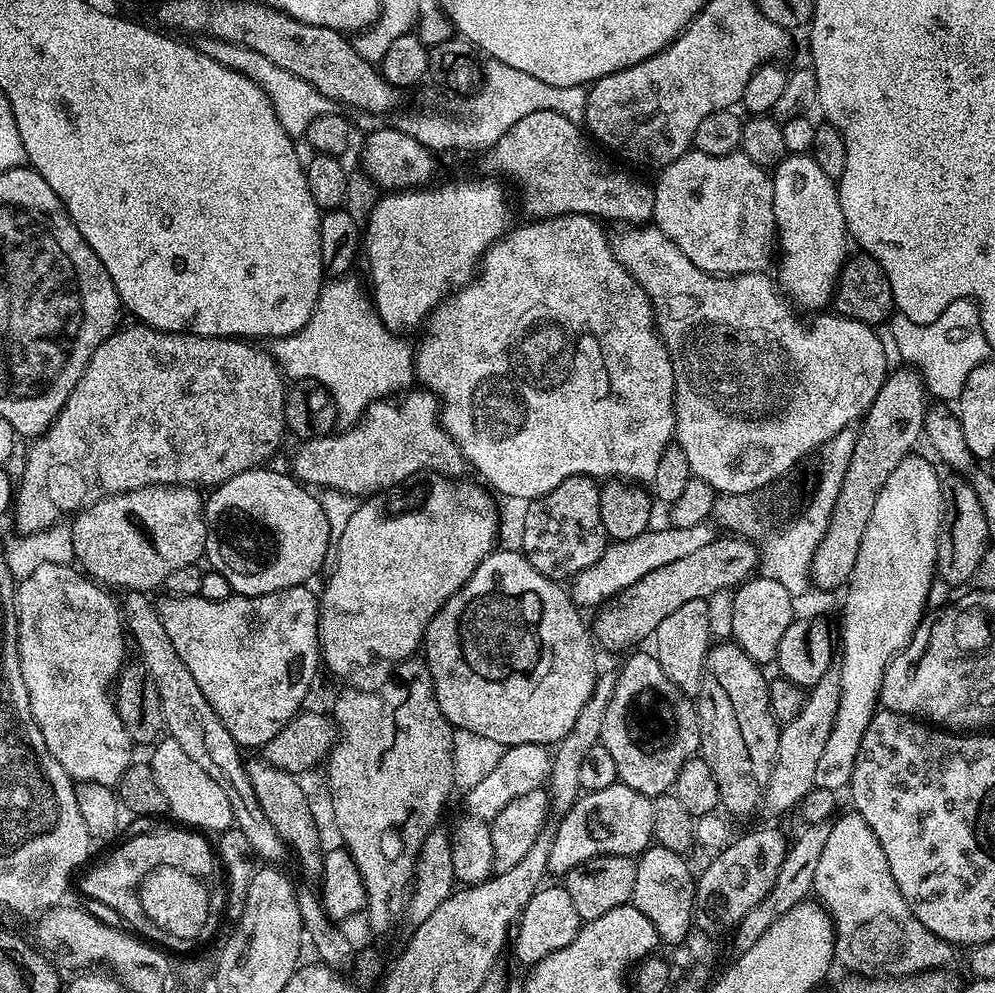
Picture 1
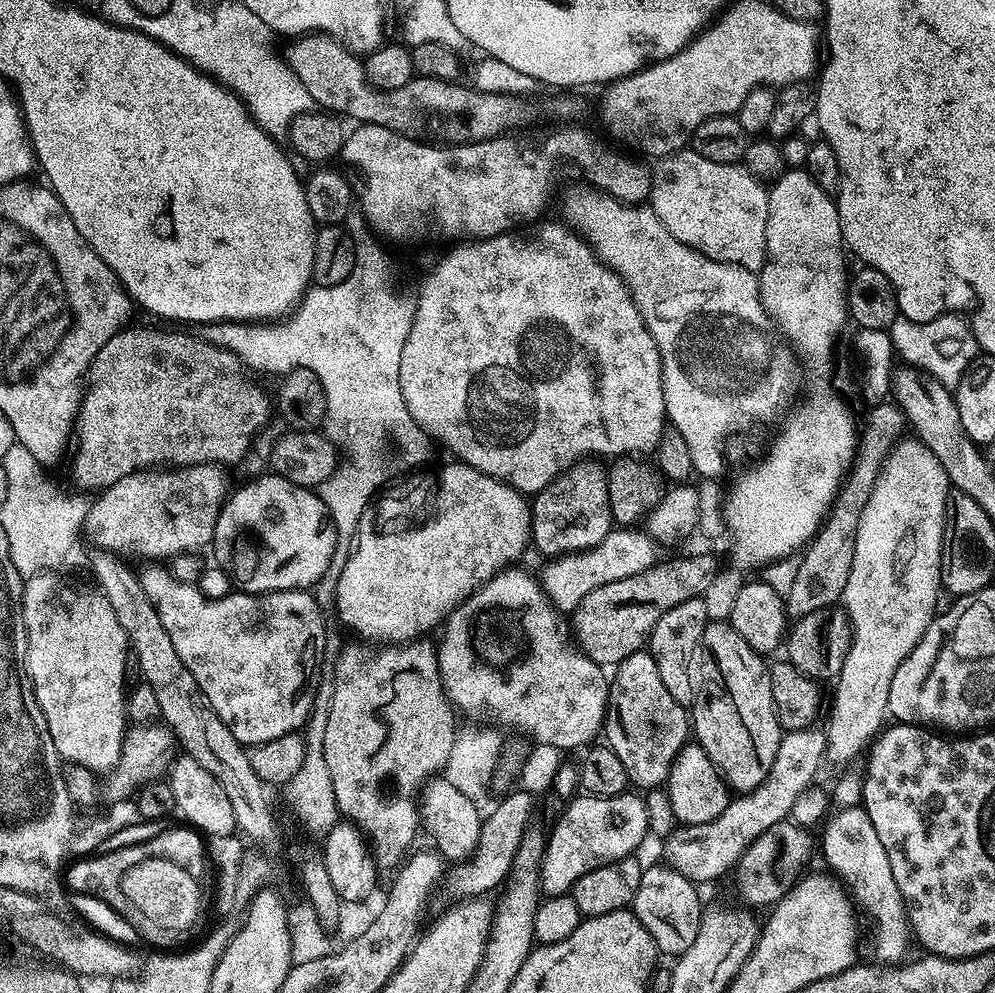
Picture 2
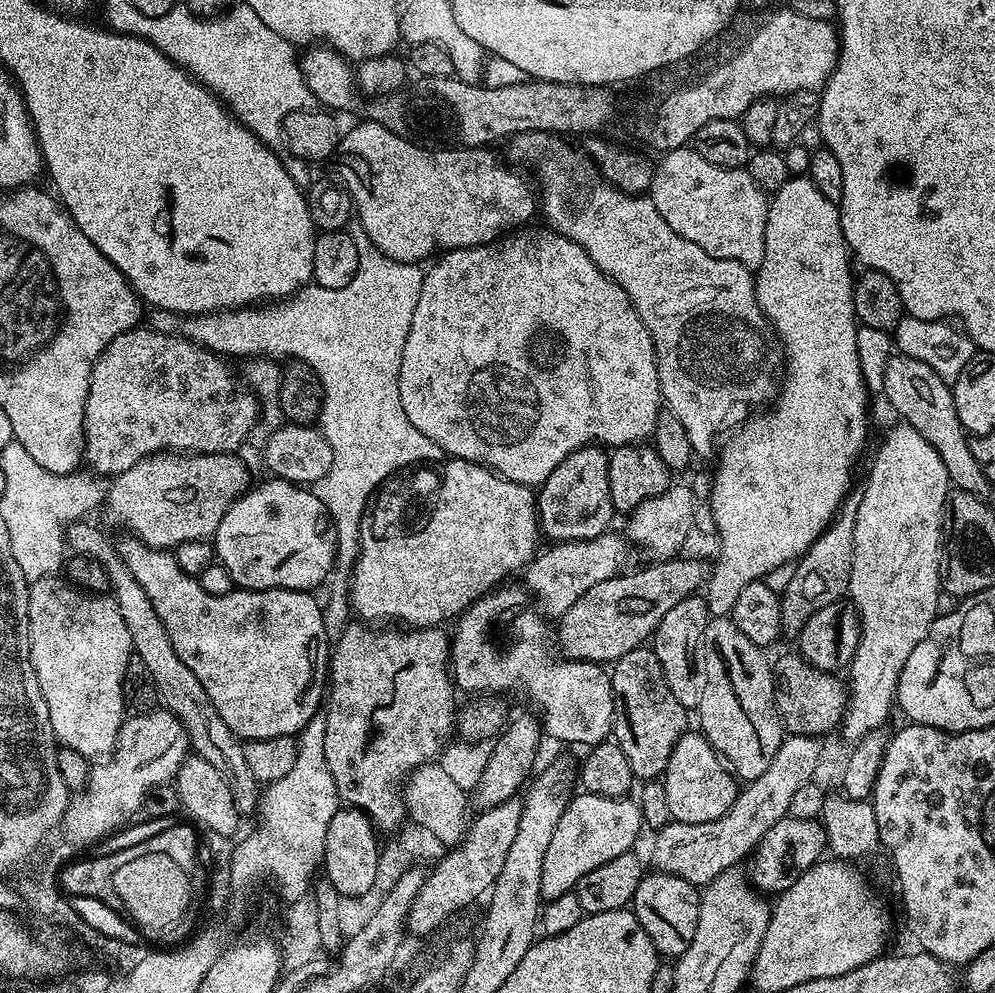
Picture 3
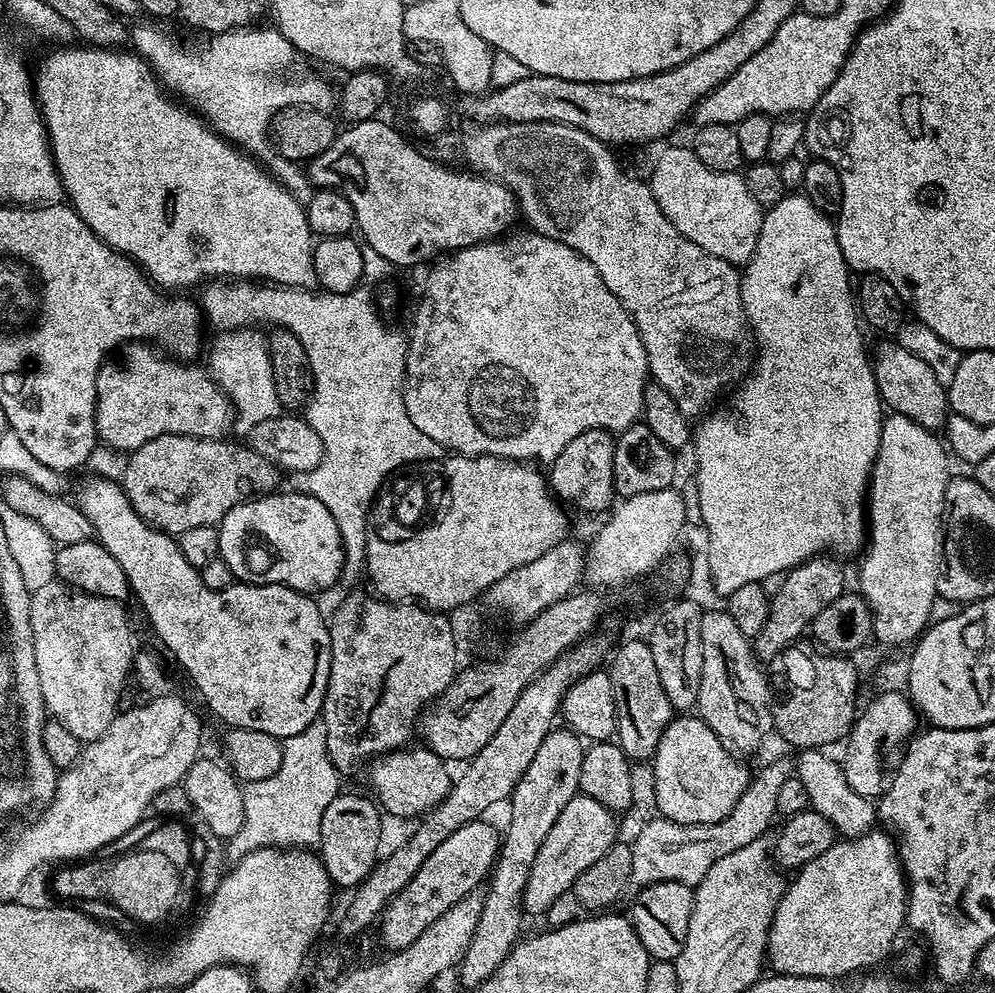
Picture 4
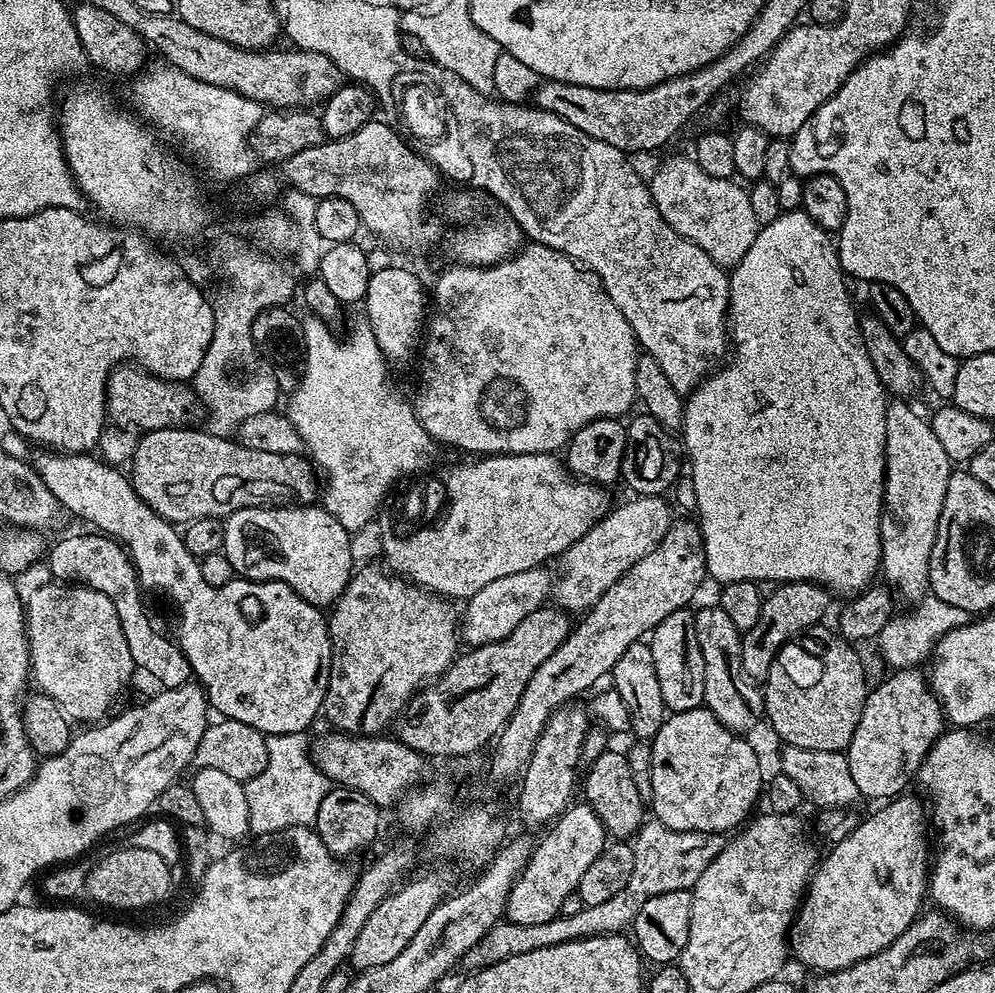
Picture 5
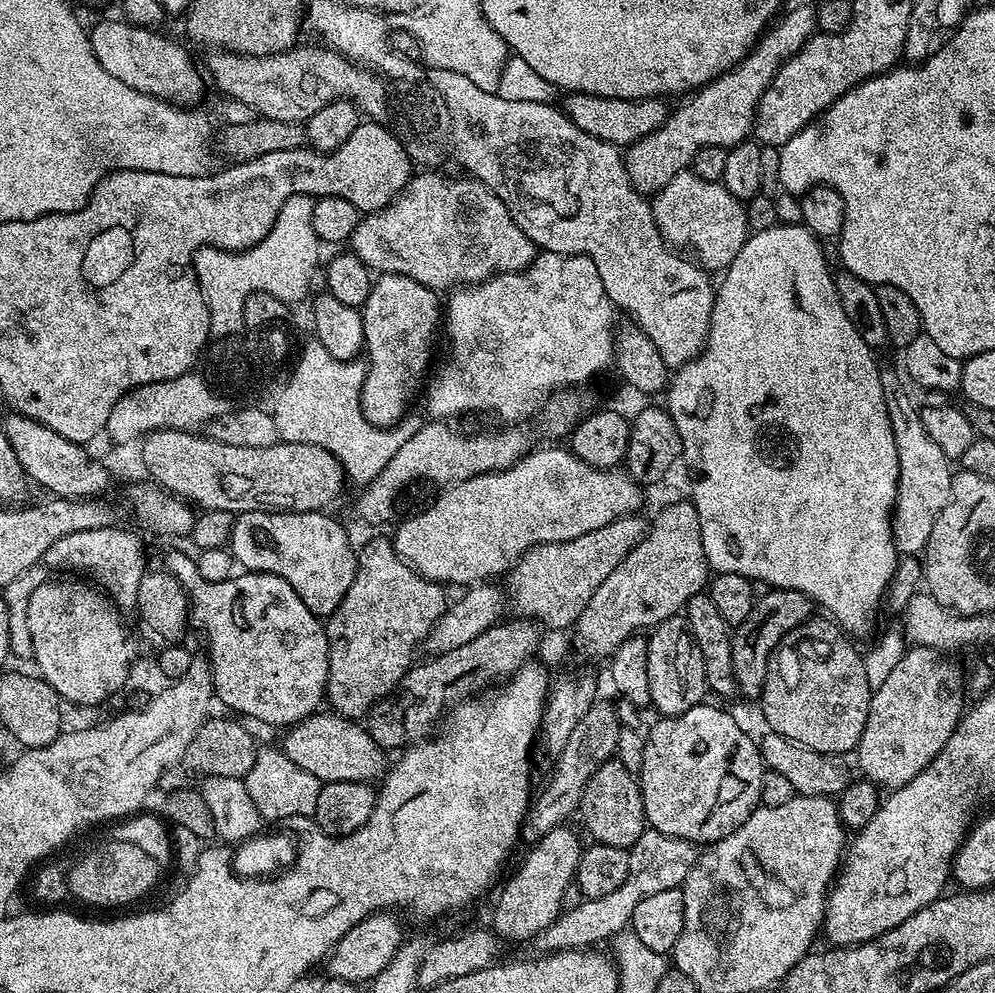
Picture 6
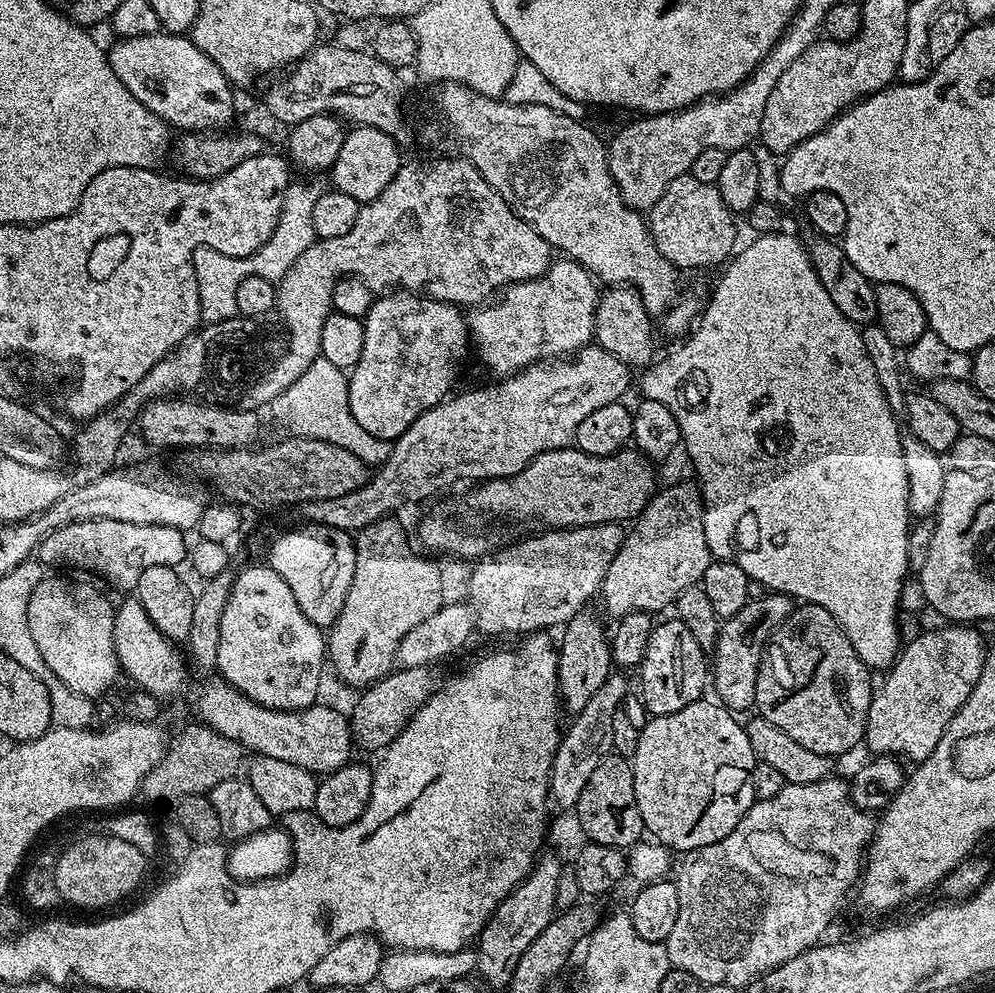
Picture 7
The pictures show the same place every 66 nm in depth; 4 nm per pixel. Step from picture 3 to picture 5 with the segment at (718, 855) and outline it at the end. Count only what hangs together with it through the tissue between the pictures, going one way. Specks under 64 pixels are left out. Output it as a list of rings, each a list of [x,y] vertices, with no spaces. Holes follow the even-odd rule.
[[[652,818],[640,825],[640,831],[634,837],[632,849],[634,850],[634,870],[630,873],[630,882],[614,894],[614,898],[609,898],[606,902],[598,902],[598,906],[585,906],[578,910],[578,914],[569,916],[555,916],[550,922],[538,922],[537,924],[510,924],[501,922],[495,924],[481,940],[465,953],[463,963],[469,964],[469,969],[479,970],[489,968],[514,954],[526,954],[529,950],[540,950],[546,946],[558,946],[562,942],[570,940],[584,940],[587,936],[611,936],[620,934],[631,925],[636,919],[638,910],[642,902],[654,898],[654,894],[670,894],[670,890],[682,890],[687,892],[691,890],[702,876],[702,870],[718,858],[718,854],[724,849],[726,843],[725,837],[718,832],[683,832],[682,830],[670,830],[659,820]]]

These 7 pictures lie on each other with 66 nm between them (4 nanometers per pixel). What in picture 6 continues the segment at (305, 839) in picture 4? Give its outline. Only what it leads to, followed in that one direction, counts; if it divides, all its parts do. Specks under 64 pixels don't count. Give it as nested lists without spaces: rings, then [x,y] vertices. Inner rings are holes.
[[[261,745],[256,752],[254,766],[243,779],[247,793],[258,808],[261,819],[282,820],[284,818],[308,818],[317,808],[318,794],[322,787],[312,774],[296,766],[290,758],[286,758],[283,749]]]

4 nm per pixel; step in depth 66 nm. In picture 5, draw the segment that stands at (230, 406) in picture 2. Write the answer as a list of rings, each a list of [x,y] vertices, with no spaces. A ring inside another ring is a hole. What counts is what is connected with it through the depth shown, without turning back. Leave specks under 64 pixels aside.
[[[125,362],[112,369],[108,376],[106,416],[120,429],[153,432],[159,428],[179,428],[193,423],[202,405],[187,383],[163,380],[139,366]]]

